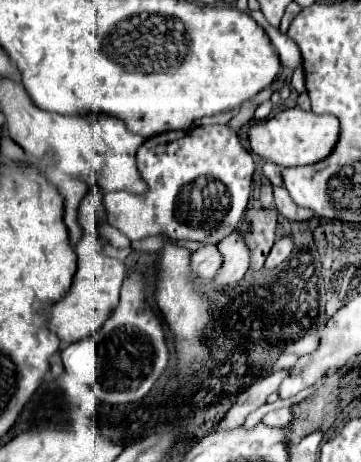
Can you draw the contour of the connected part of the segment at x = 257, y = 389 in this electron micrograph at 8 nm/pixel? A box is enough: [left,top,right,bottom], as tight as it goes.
[212,368,291,431]

